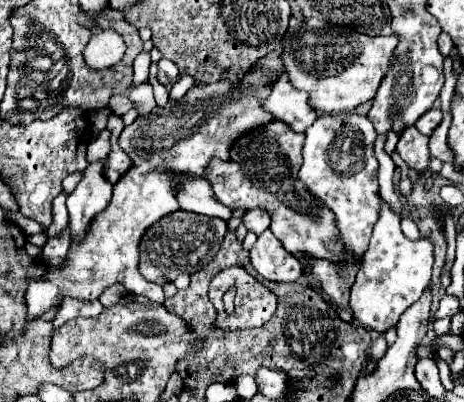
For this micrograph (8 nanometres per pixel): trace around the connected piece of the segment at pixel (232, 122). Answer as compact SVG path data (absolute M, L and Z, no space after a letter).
M262 57L258 67L238 83L230 85L226 81L192 87L180 103L168 103L164 109L156 107L150 117L138 117L134 121L134 139L120 141L120 147L128 153L134 167L122 175L122 179L114 185L114 195L110 205L94 217L94 225L90 225L90 233L82 237L74 237L70 241L70 251L64 257L64 263L58 267L48 267L42 279L28 279L26 283L26 323L34 321L38 315L52 311L62 305L64 297L72 297L78 301L94 301L98 299L106 287L112 283L124 283L126 291L148 297L154 303L164 303L164 293L160 285L148 283L138 269L138 243L148 225L158 221L160 217L174 213L180 209L172 183L168 179L158 177L160 169L176 171L176 173L196 173L202 175L204 167L212 157L228 159L230 145L244 135L246 131L272 121L274 117L262 109L262 101L268 97L268 85L274 77L284 71L282 61L272 57Z

